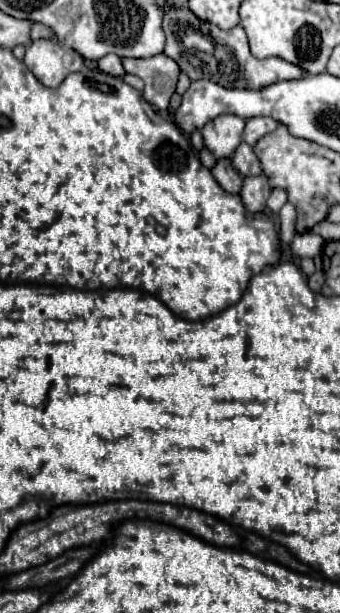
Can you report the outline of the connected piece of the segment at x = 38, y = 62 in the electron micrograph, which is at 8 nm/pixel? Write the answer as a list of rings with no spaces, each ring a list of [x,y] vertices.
[[[56,37],[32,41],[26,47],[24,63],[46,87],[60,85],[66,75],[84,67],[84,61],[78,57],[78,53],[72,50],[64,51]]]

